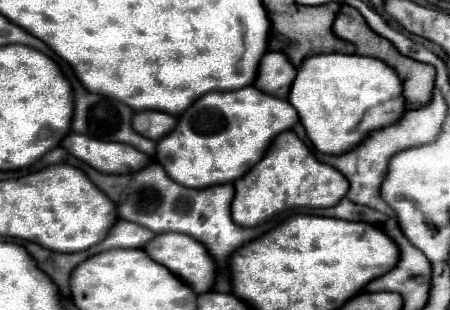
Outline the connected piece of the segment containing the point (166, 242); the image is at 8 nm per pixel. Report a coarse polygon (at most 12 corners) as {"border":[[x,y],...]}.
{"border":[[156,234],[142,250],[196,294],[212,290],[214,260],[198,240]]}

